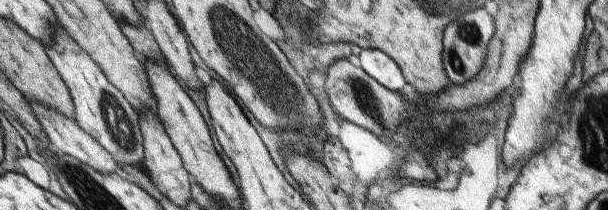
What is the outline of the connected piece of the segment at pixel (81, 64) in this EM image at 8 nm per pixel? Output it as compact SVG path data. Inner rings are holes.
M63 27L58 30L54 42L45 47L62 79L69 85L77 111L75 119L81 127L95 136L102 148L118 164L136 165L134 162L142 158L144 138L140 138L141 130L138 130L139 122L136 122L135 110L130 108L125 96L115 85L109 83L93 56L90 56L90 53L83 49Z

